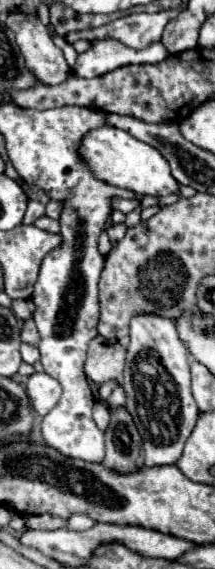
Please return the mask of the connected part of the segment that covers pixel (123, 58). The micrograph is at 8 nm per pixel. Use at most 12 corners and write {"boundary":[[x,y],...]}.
{"boundary":[[93,41],[73,71],[99,77],[131,63],[159,63],[163,43],[133,51],[123,43]]}

